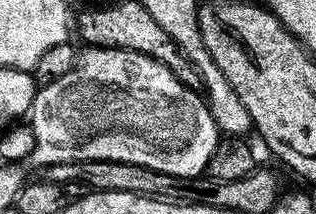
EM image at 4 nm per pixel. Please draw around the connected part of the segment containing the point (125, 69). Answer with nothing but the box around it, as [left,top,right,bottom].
[27,48,219,177]

